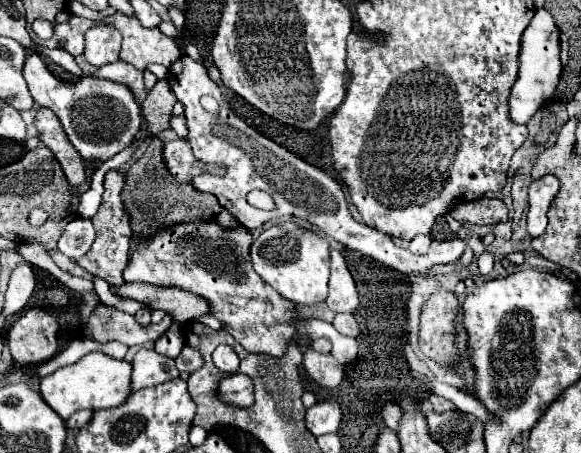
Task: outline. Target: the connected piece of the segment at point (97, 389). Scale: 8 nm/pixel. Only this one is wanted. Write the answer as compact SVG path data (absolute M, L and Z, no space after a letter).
M92 352L80 358L76 364L62 366L54 374L44 376L40 380L40 396L62 420L68 420L78 410L102 410L124 404L124 400L130 396L130 372L130 362L110 358L102 352Z

